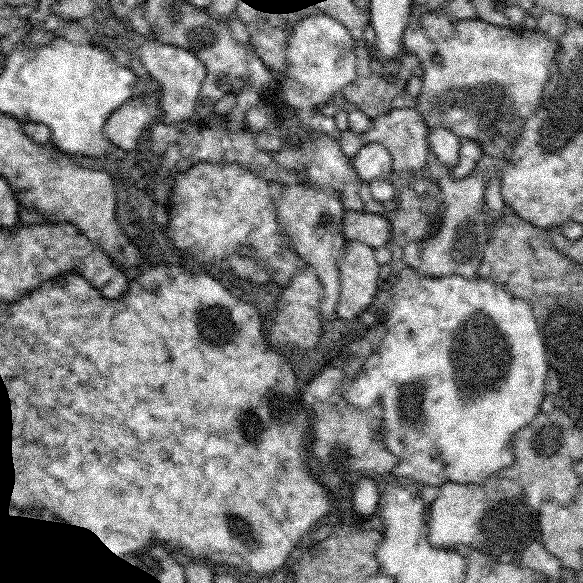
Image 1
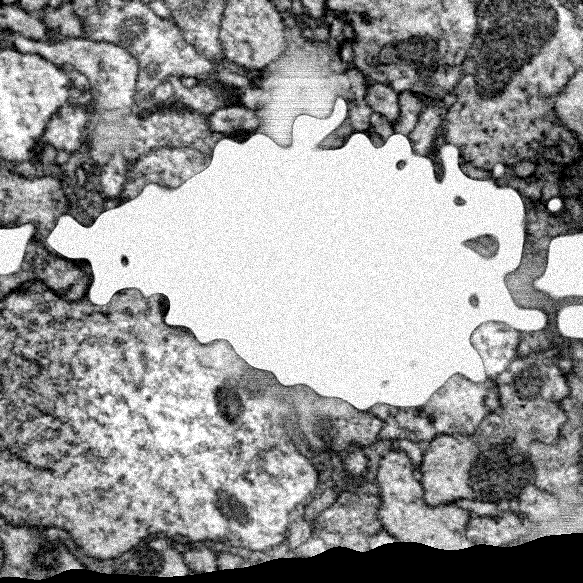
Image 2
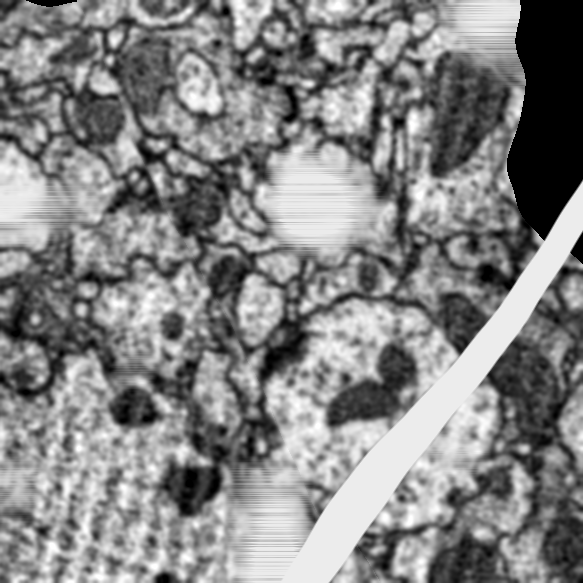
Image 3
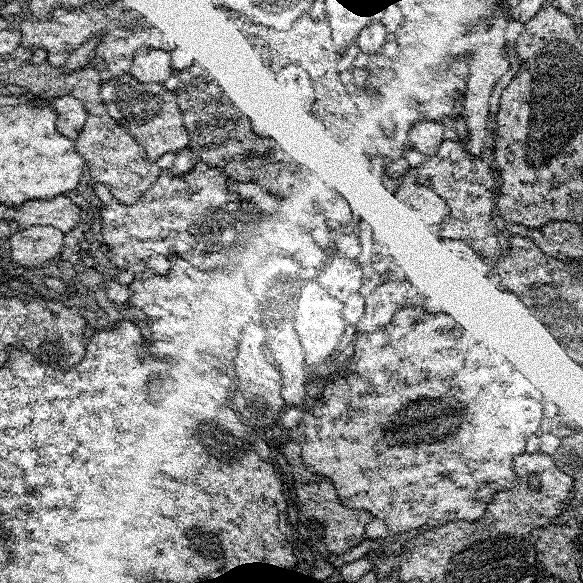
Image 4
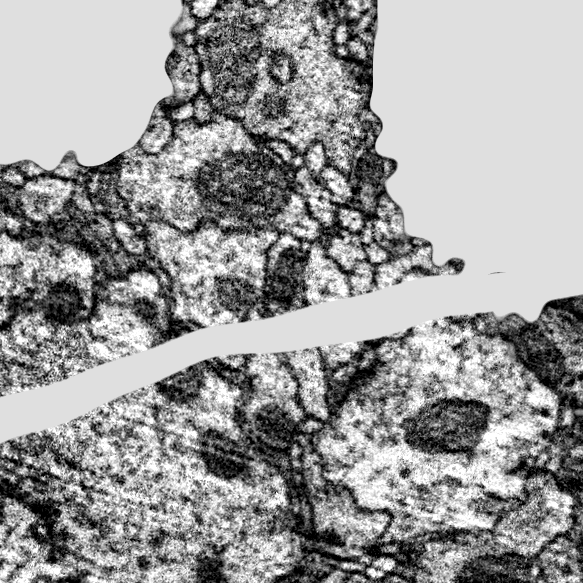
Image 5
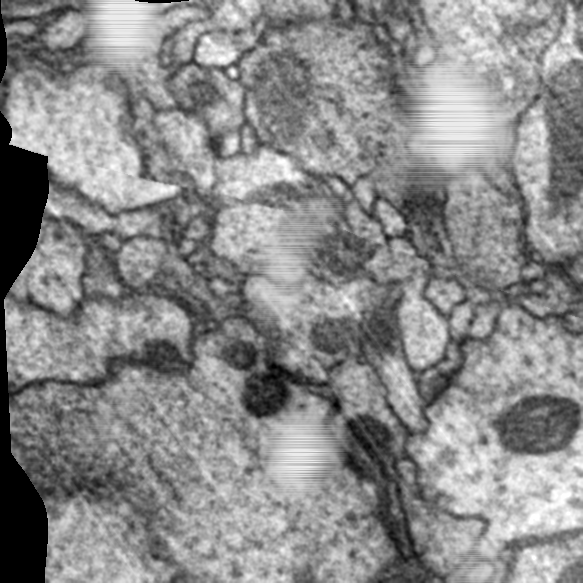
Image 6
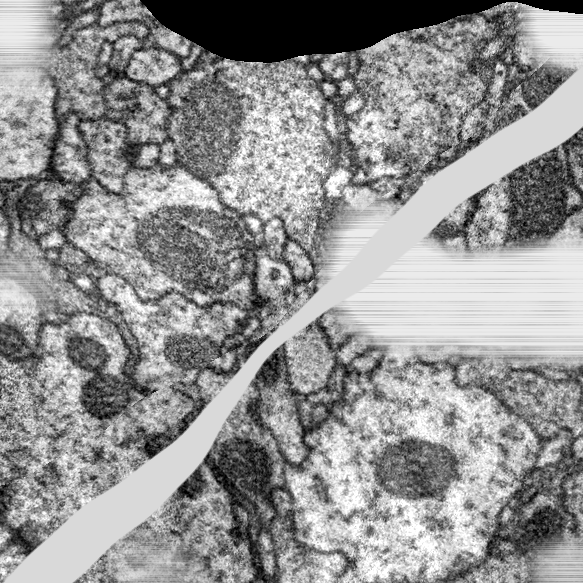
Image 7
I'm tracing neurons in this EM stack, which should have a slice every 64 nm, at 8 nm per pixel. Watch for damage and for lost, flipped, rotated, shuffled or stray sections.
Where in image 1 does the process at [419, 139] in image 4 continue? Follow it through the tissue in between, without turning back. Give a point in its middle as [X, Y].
[444, 145]

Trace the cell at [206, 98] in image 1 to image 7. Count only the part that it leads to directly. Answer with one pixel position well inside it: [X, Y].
[131, 104]

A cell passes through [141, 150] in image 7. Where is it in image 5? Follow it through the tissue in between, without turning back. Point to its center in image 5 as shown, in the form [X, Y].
[184, 112]

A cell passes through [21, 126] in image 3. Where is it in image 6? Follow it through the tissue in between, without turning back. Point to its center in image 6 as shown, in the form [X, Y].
[145, 134]

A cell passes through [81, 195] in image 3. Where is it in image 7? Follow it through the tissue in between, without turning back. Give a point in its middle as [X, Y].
[108, 157]

